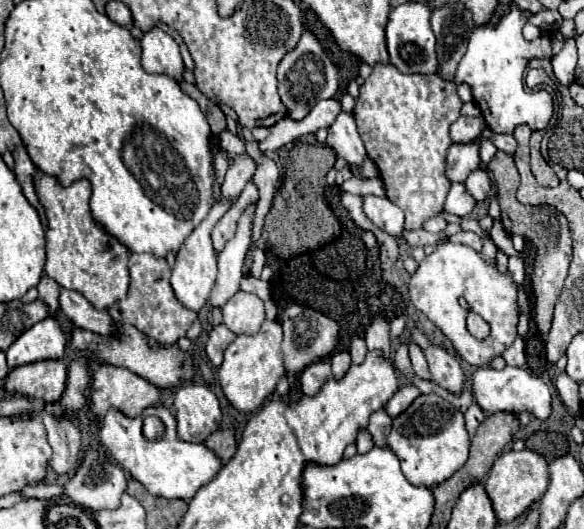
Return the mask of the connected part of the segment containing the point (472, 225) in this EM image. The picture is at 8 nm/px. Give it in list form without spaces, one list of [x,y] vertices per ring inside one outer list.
[[[441,211],[439,215],[441,215],[445,221],[449,221],[449,223],[458,223],[463,230],[472,231],[476,234],[479,234],[481,237],[488,234],[483,230],[479,221],[477,220],[462,219],[461,217],[457,217],[455,215],[449,215],[449,213],[445,213],[445,211]]]

